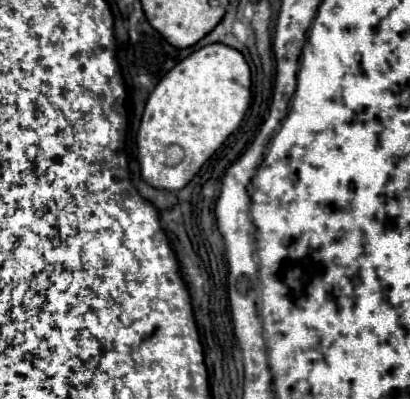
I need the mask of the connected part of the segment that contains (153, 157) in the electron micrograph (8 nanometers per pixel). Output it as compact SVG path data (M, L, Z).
M212 43L206 45L184 61L180 61L150 93L142 123L136 135L138 161L142 167L142 179L166 191L180 191L190 183L190 179L200 171L200 167L218 151L218 147L228 139L228 135L242 123L250 105L250 67L244 55L228 45Z

